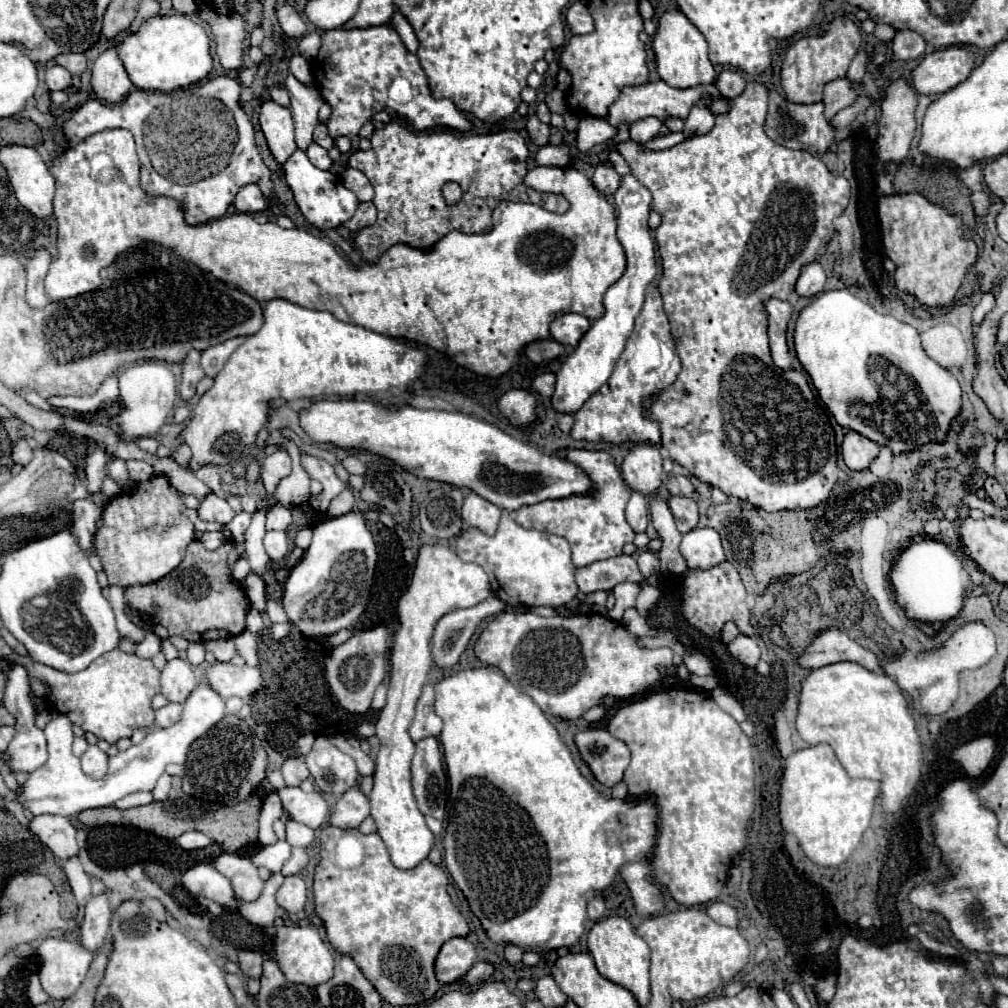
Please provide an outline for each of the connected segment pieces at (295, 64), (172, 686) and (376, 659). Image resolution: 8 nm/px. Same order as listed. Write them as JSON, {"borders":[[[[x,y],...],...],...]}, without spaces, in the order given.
{"borders":[[[[291,57],[289,59],[289,71],[295,75],[295,79],[299,79],[301,83],[309,83],[313,81],[311,73],[309,73],[309,63],[303,57]]],[[[179,657],[169,659],[161,671],[161,693],[173,703],[183,703],[195,687],[197,679],[191,663]]],[[[377,625],[373,629],[355,631],[343,645],[335,647],[325,661],[325,677],[337,701],[353,713],[365,713],[371,707],[373,691],[383,683],[387,675],[387,625]]]]}

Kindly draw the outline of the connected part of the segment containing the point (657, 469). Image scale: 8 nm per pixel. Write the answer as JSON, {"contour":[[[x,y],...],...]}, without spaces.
{"contour":[[[639,443],[623,459],[621,473],[627,485],[641,495],[655,495],[663,479],[663,459],[657,445]]]}

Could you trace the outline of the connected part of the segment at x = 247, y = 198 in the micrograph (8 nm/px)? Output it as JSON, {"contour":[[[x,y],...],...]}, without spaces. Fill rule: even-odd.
{"contour":[[[245,185],[237,193],[233,205],[241,213],[261,213],[267,207],[267,199],[265,199],[265,195],[261,193],[261,189],[257,185]]]}

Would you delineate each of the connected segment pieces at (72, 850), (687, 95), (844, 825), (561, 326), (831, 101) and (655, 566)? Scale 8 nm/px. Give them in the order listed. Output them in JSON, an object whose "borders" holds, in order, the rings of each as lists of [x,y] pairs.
{"borders":[[[[35,815],[29,821],[29,831],[39,837],[41,843],[45,843],[57,859],[67,861],[69,857],[79,853],[77,847],[77,827],[71,819],[61,815]]],[[[657,81],[657,83],[645,83],[645,85],[639,85],[639,87],[625,87],[621,91],[621,97],[611,105],[609,109],[609,117],[607,121],[611,125],[619,125],[619,123],[627,123],[627,125],[633,125],[635,121],[639,119],[645,119],[645,117],[657,117],[661,121],[665,121],[667,117],[679,117],[679,119],[687,119],[691,107],[695,103],[699,103],[701,99],[709,99],[709,111],[713,115],[719,115],[723,111],[729,111],[731,107],[731,99],[723,97],[719,93],[719,89],[711,83],[711,85],[697,85],[697,87],[691,87],[691,89],[675,89],[675,87],[669,87],[665,81]]],[[[829,745],[805,747],[785,759],[779,791],[781,827],[799,839],[801,849],[815,865],[839,867],[851,857],[869,827],[877,795],[879,783],[851,779]]],[[[565,313],[551,323],[551,337],[569,349],[575,349],[589,327],[591,323],[587,317],[577,313]]],[[[835,79],[823,87],[823,115],[831,119],[839,109],[851,105],[855,97],[861,95],[861,85],[853,85],[847,79]]],[[[643,551],[639,557],[637,557],[637,563],[639,563],[639,569],[645,577],[651,577],[655,573],[659,573],[659,559],[653,551]]]]}

